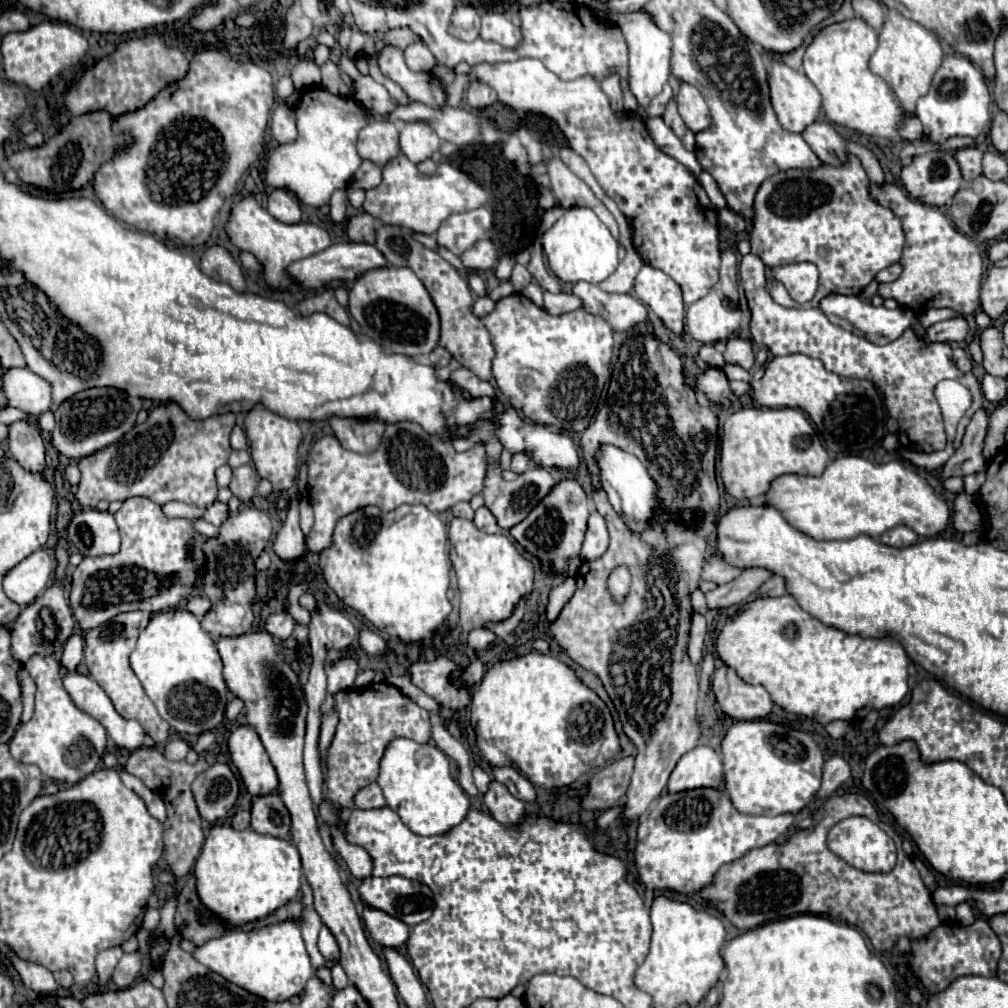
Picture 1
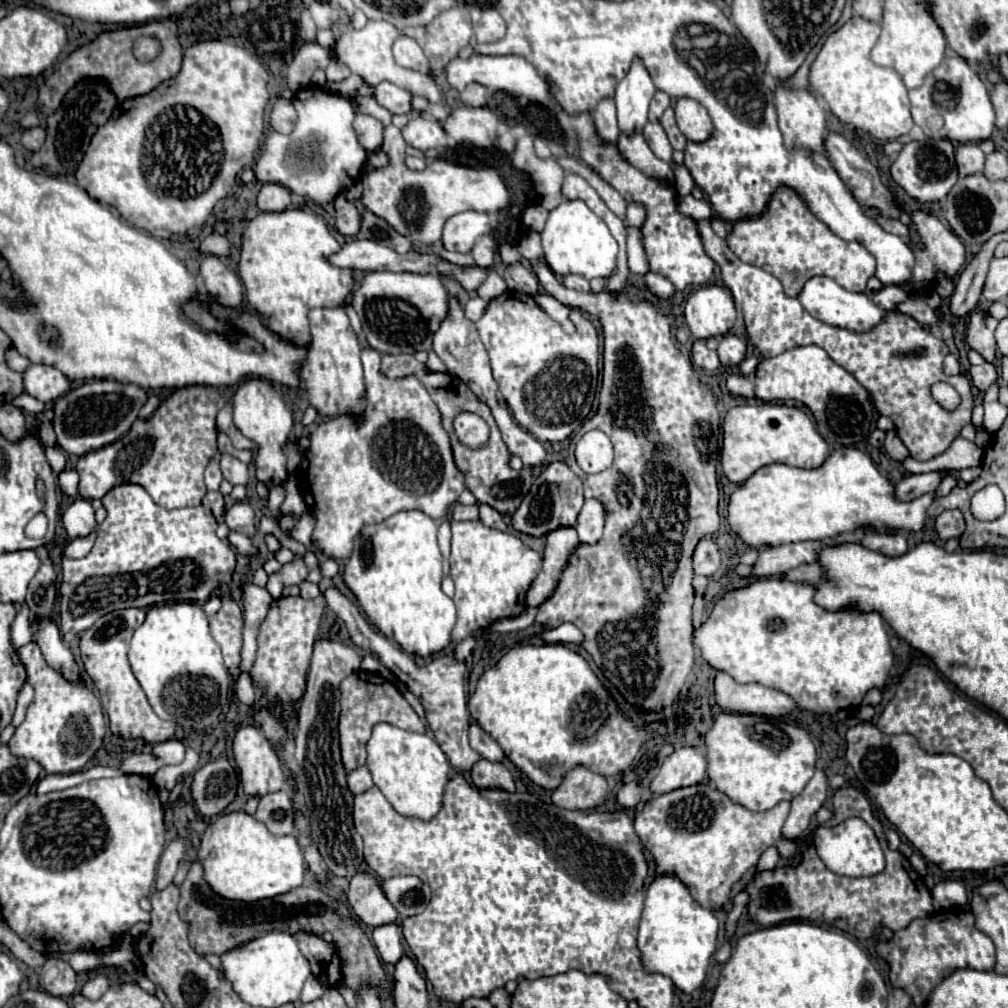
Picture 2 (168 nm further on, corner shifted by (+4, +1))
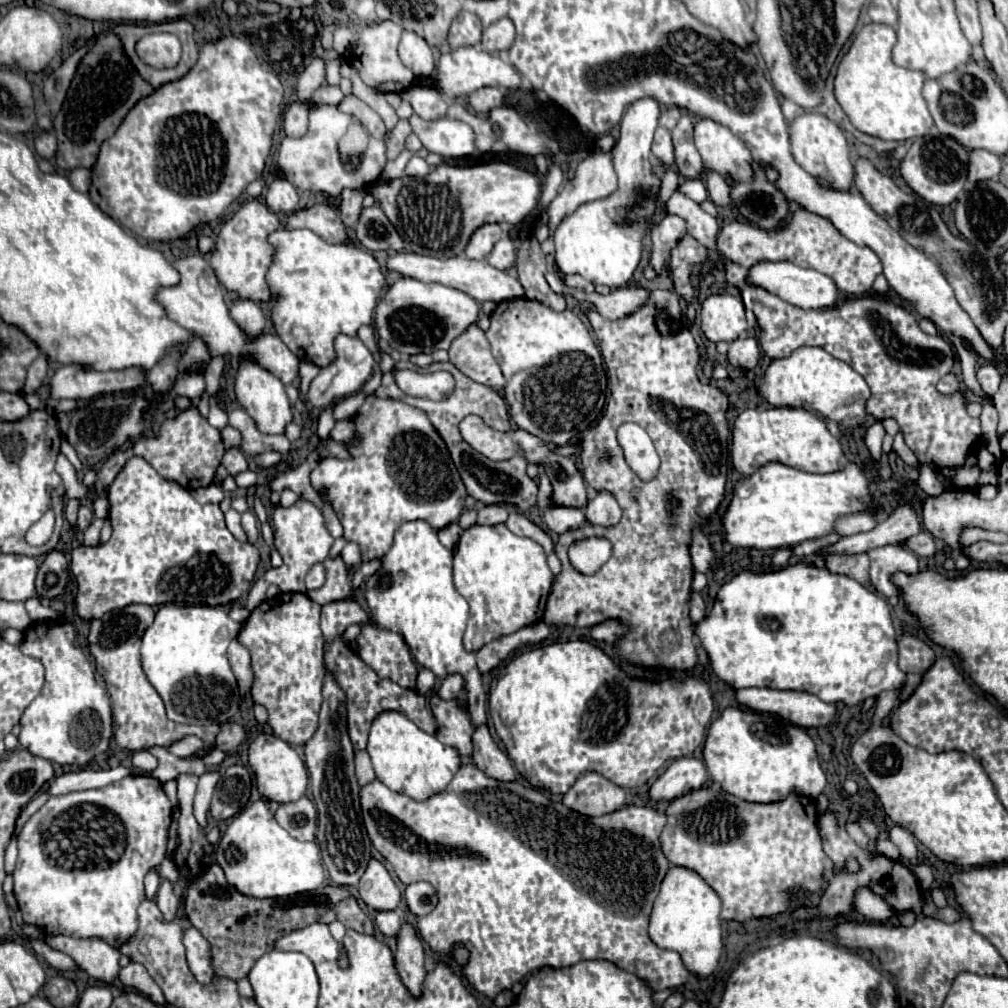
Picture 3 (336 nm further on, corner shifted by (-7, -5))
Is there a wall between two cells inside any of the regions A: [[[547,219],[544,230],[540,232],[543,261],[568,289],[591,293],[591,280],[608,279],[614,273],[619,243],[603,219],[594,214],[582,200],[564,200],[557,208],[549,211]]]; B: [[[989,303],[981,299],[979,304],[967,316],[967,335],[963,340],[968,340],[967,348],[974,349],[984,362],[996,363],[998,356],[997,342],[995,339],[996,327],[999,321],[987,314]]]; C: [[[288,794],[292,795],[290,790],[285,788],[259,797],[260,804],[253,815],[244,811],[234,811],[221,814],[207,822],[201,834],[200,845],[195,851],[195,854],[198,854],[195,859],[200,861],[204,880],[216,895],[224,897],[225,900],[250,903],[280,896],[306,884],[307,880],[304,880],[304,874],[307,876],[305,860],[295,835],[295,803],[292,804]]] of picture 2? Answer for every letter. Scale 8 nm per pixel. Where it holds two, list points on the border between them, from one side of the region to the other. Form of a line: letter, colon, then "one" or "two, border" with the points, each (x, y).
A: two, border (560, 278), (571, 273), (582, 275), (589, 281)
B: one
C: two, border (253, 814), (275, 835), (294, 833)

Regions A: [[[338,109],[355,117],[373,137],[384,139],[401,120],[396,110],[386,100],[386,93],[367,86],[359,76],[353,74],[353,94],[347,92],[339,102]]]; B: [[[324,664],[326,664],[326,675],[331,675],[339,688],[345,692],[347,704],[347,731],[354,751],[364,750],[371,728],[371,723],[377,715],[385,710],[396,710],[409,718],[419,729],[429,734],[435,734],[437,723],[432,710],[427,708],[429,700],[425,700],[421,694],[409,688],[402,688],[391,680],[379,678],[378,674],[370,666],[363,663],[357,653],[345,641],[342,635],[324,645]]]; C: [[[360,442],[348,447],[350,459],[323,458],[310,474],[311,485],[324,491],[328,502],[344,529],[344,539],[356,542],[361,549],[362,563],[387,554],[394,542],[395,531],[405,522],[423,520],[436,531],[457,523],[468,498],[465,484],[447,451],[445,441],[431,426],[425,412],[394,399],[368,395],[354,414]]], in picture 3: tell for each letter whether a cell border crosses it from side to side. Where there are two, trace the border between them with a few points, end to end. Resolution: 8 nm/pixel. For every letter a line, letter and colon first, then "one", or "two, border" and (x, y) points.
A: two, border (353, 95), (364, 101), (381, 118), (385, 128), (390, 132)
B: one
C: one

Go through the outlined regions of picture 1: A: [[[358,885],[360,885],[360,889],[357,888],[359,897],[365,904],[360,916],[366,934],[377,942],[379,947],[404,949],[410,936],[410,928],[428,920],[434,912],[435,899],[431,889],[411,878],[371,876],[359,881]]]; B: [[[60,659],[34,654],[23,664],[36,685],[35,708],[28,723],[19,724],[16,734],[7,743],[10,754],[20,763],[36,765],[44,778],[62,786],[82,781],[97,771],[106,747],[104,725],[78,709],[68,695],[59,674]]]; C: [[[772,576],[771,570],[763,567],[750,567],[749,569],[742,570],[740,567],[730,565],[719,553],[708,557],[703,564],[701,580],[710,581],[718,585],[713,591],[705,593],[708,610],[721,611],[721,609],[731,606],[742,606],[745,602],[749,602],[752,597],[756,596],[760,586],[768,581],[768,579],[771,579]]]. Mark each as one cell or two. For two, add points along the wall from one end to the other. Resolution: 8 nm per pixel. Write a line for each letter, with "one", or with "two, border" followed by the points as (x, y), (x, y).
A: two, border (365, 904), (383, 909), (402, 920), (409, 928)
B: one
C: two, border (742, 570), (737, 576), (718, 586)

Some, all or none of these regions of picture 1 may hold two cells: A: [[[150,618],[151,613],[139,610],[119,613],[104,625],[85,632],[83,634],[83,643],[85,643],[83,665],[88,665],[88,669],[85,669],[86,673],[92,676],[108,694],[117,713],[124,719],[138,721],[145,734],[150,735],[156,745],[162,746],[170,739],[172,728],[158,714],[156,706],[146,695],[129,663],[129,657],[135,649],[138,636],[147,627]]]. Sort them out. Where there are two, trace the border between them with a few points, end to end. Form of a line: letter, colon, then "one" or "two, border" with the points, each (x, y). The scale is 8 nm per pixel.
A: one

